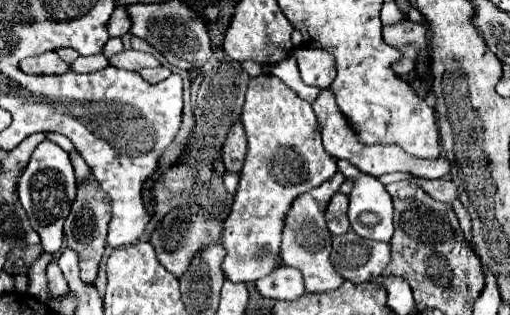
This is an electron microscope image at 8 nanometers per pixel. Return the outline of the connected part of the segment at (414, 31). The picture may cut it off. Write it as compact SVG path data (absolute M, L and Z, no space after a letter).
M405 19L395 25L383 25L383 37L385 37L385 43L389 43L391 47L397 47L397 51L401 51L401 55L403 55L393 65L393 71L397 75L411 73L415 69L419 49L425 49L425 45L427 45L425 27Z

